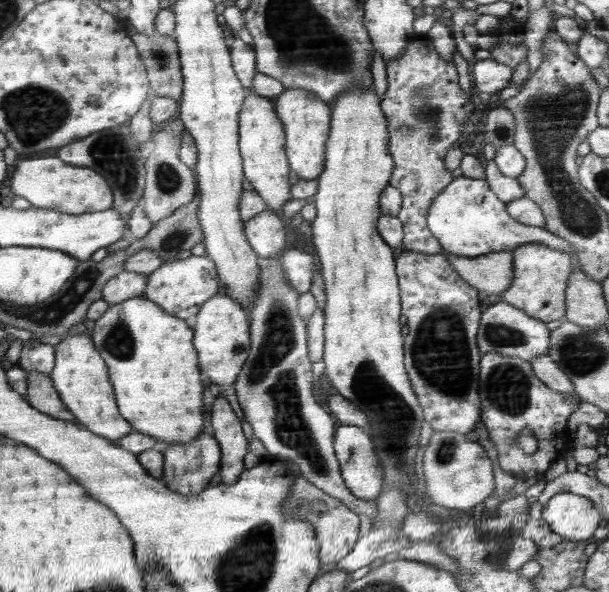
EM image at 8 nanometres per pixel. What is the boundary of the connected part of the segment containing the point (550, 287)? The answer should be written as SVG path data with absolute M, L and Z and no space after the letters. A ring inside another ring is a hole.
M542 243L518 245L513 253L516 277L499 301L524 310L526 314L532 315L534 319L541 319L544 323L563 320L567 308L565 295L569 289L569 278L578 266L573 262L572 255Z

